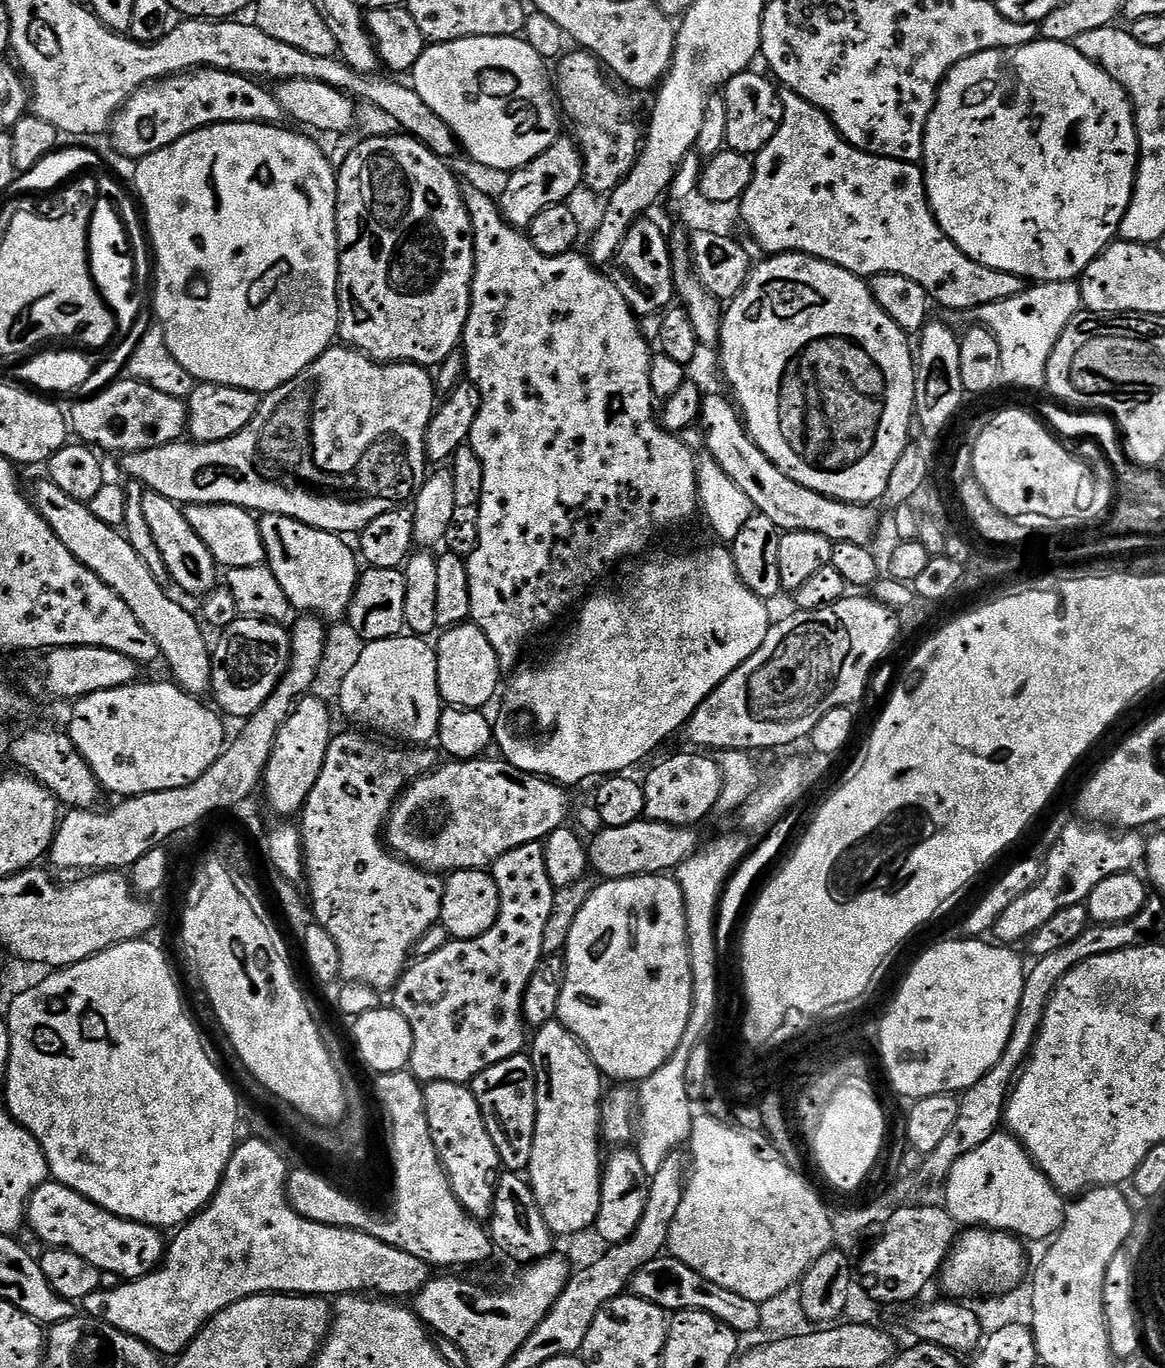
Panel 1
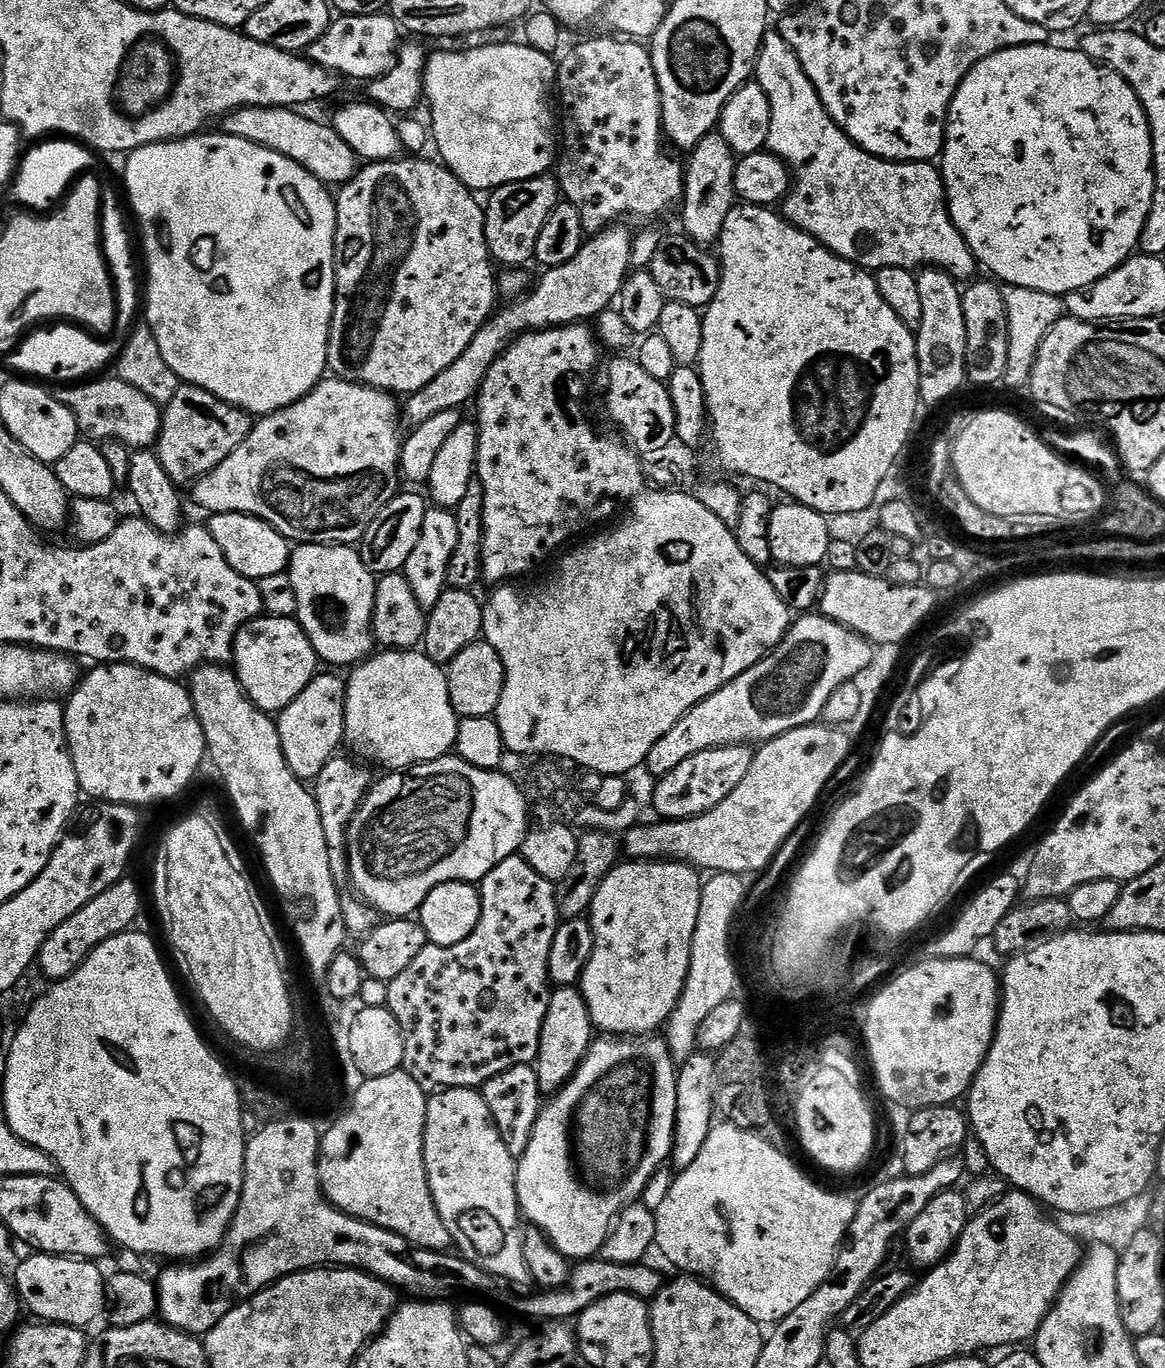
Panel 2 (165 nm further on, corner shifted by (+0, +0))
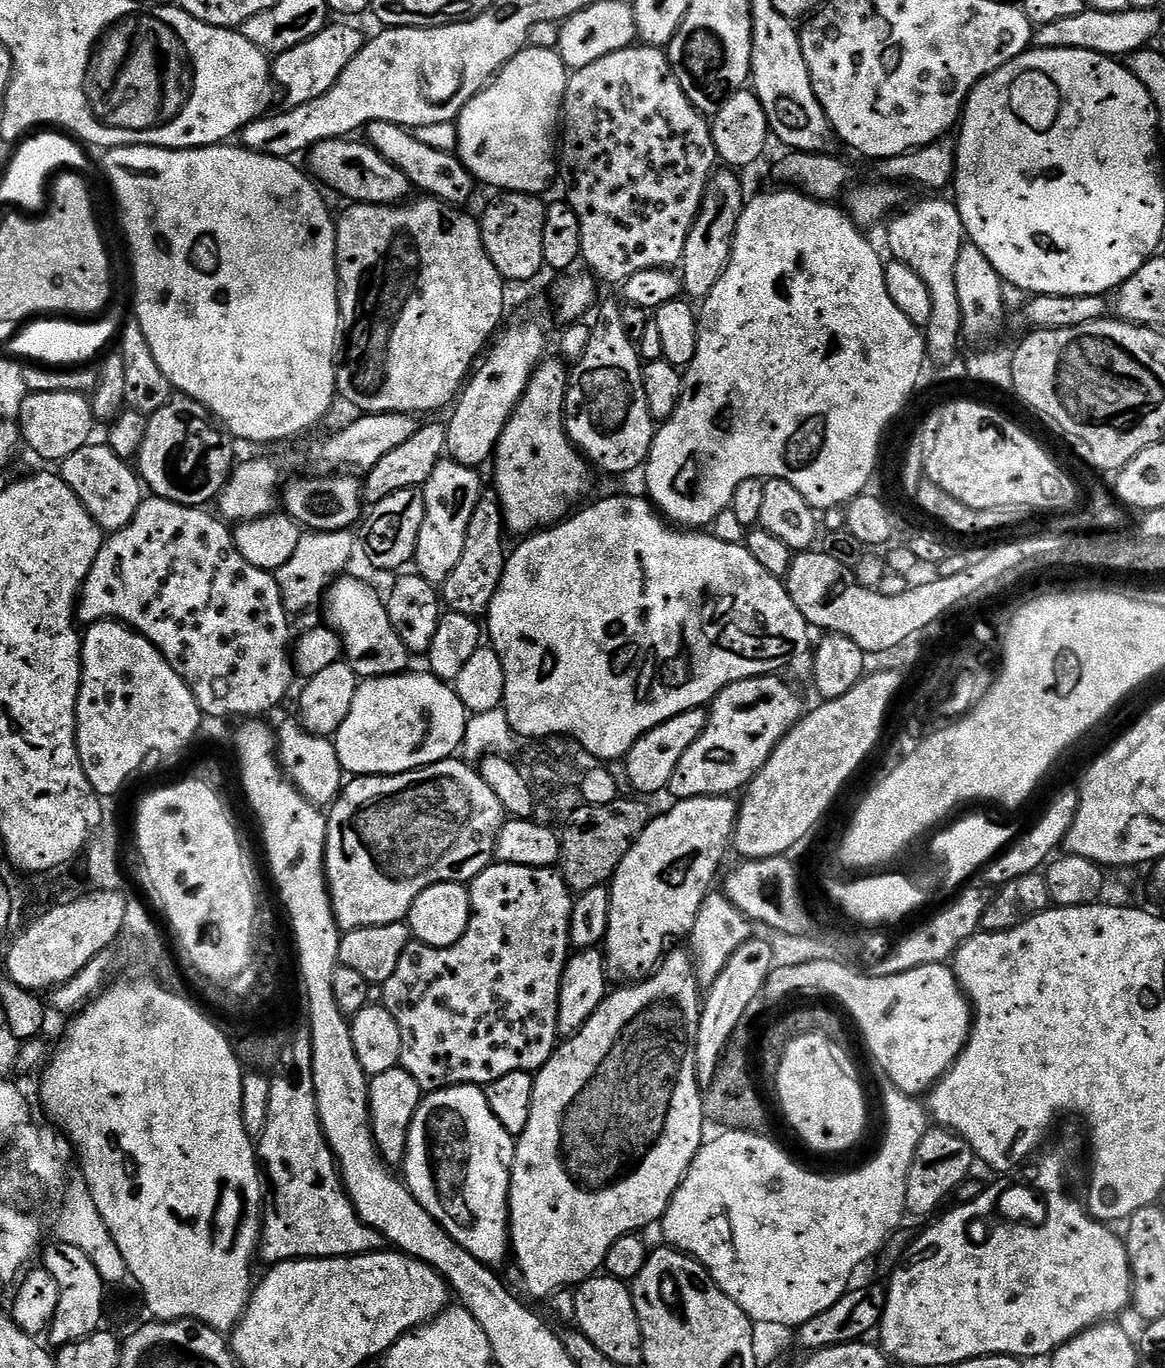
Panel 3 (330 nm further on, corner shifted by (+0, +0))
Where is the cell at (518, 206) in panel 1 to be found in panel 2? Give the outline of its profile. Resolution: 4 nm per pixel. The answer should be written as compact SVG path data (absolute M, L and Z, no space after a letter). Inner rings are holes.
M545 174L529 180L519 180L495 189L487 200L484 208L484 229L493 261L512 270L528 266L524 264L531 265L538 246L538 234L542 234L546 218L550 218L550 214L562 200L559 179L555 175Z

